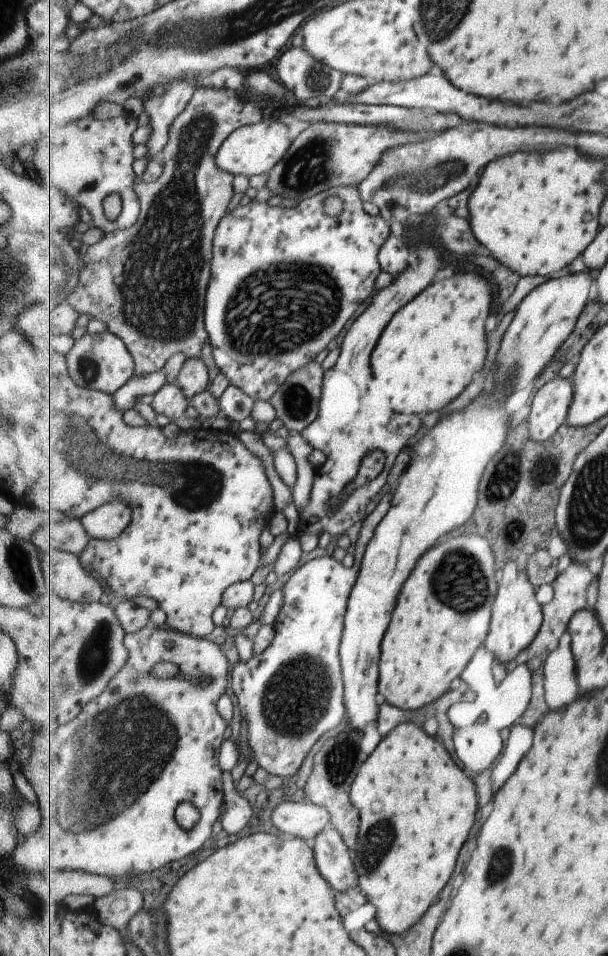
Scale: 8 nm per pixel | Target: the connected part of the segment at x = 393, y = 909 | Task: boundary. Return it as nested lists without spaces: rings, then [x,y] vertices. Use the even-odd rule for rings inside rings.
[[[406,722],[394,728],[368,756],[352,786],[351,800],[363,818],[359,850],[355,850],[356,856],[361,858],[361,866],[357,865],[359,886],[356,895],[360,901],[375,906],[378,921],[386,933],[405,934],[422,920],[439,900],[445,886],[450,884],[461,848],[477,822],[475,816],[480,804],[475,784],[455,764],[442,742],[429,736],[420,724]],[[359,868],[365,868],[367,874],[359,874]]]

